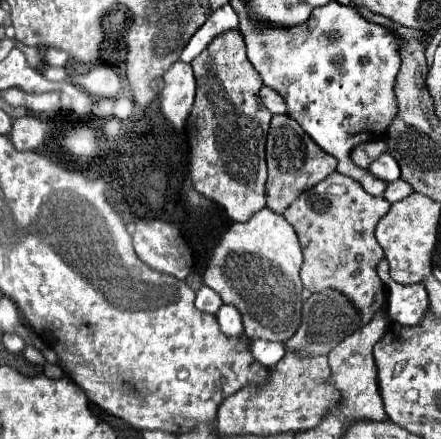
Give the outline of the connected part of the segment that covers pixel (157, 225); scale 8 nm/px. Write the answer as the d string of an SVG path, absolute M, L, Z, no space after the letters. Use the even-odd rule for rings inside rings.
M139 220L133 246L137 256L155 272L185 280L193 268L193 252L171 222Z

